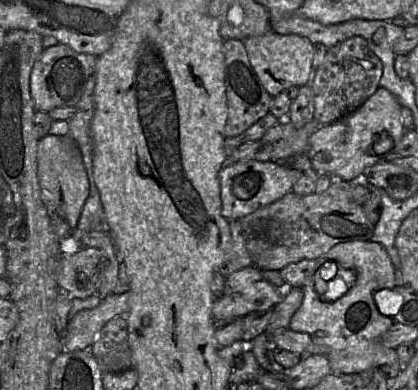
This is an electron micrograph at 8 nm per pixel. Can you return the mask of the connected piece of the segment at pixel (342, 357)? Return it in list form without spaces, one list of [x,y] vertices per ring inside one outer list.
[[[349,241],[338,243],[316,259],[316,270],[336,262],[338,266],[353,270],[356,279],[353,286],[336,301],[322,299],[314,286],[314,275],[301,287],[304,297],[301,306],[290,319],[289,327],[296,332],[310,335],[312,341],[323,348],[335,374],[358,373],[385,364],[399,364],[396,349],[385,347],[381,338],[394,323],[383,315],[375,302],[374,294],[382,289],[395,288],[395,268],[384,247],[373,241]]]

